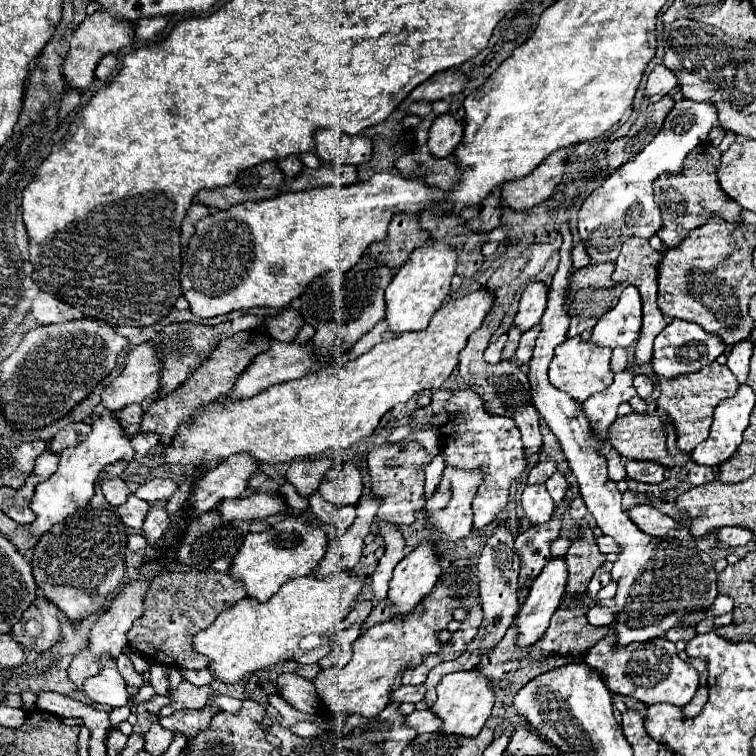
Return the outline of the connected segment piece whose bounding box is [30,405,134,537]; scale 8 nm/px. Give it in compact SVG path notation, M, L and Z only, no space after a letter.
M98 405L98 407L94 407L92 419L94 419L92 433L82 443L78 443L70 449L64 449L60 453L60 463L58 463L58 469L54 471L54 475L50 475L48 481L44 481L36 487L34 499L30 503L32 511L36 513L36 521L30 525L30 529L36 537L50 531L52 525L64 521L68 515L76 513L76 509L84 507L92 499L94 483L106 465L114 465L118 461L128 463L134 457L134 447L130 443L130 437L124 435L124 429L122 429L116 413L106 411L106 407Z

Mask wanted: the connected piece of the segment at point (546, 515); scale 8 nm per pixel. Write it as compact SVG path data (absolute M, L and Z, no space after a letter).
M526 485L522 493L522 507L532 525L542 525L552 517L554 501L546 491L546 485Z

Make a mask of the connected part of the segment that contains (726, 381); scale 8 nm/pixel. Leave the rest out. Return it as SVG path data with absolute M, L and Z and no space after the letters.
M710 363L702 367L698 373L686 373L686 375L676 375L674 379L662 379L662 395L658 399L658 407L664 409L674 419L680 451L692 453L694 447L708 437L714 407L722 399L732 397L734 391L738 391L738 385L740 383L732 375L732 371L726 365L718 365L718 363Z

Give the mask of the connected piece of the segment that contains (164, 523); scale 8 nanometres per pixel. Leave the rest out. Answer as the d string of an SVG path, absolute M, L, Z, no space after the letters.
M150 507L148 515L146 515L146 521L144 521L144 527L142 531L146 533L146 539L150 541L158 541L164 537L164 533L170 529L170 517L168 517L168 511L164 507Z

